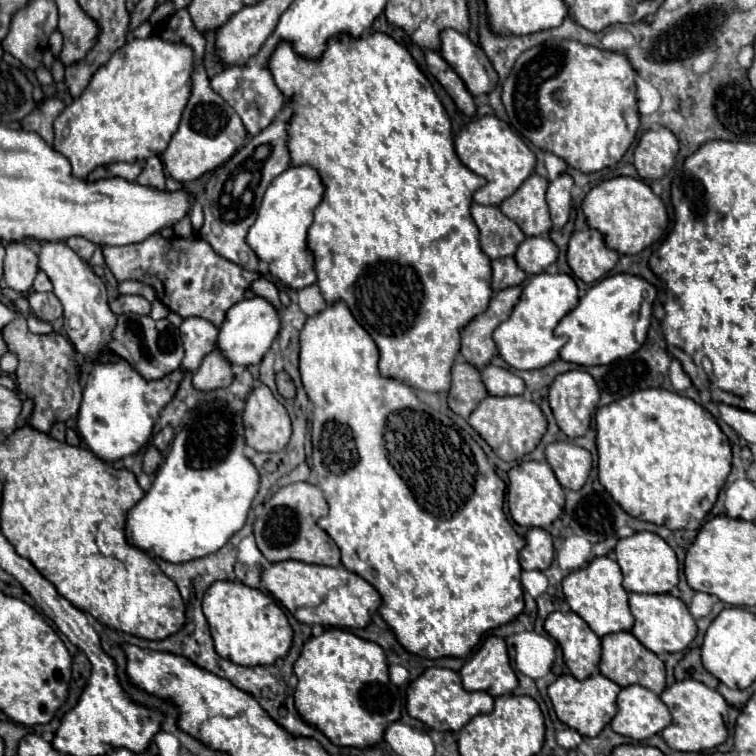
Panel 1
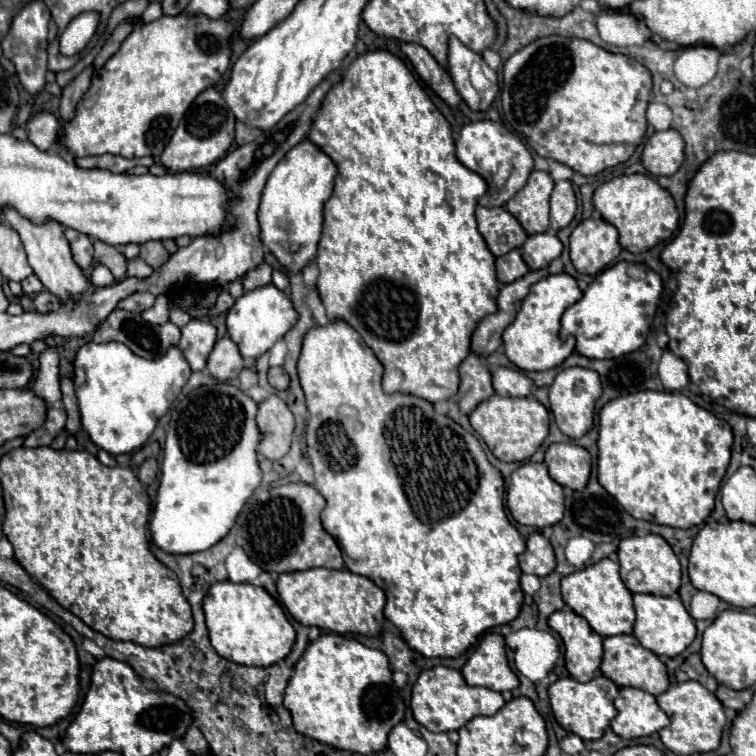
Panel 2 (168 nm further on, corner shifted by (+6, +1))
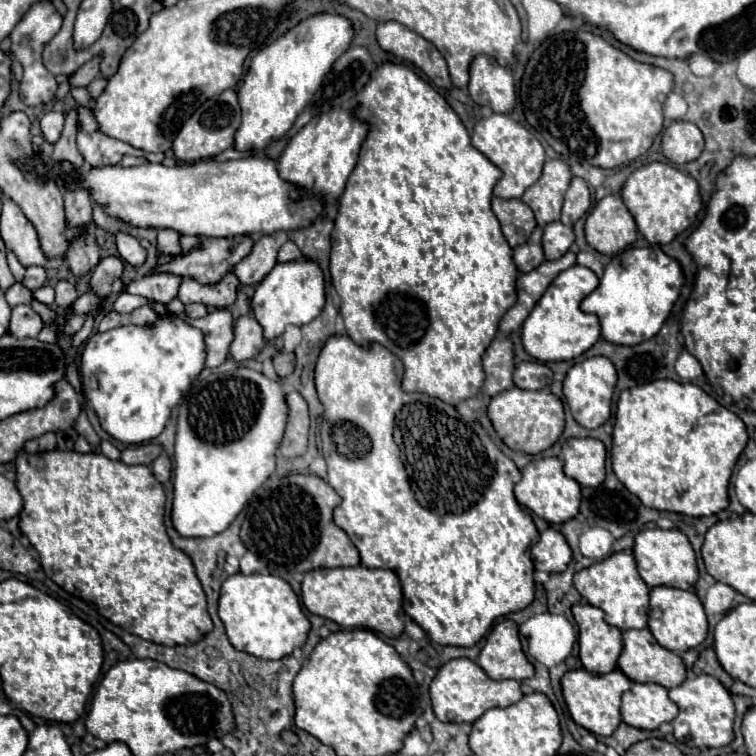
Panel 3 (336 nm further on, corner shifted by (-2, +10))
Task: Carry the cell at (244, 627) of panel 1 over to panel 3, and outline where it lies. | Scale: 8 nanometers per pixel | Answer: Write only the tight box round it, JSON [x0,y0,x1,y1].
[218,574,310,660]

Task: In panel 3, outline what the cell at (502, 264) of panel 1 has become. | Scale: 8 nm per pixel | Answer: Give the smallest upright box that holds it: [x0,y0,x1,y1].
[514,226,544,272]

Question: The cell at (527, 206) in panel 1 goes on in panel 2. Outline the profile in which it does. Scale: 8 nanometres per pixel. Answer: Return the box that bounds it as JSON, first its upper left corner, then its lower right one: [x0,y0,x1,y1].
[506,171,554,235]

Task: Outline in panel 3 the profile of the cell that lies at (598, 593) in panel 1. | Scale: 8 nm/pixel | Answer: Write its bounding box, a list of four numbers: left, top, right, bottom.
[574,552,648,628]

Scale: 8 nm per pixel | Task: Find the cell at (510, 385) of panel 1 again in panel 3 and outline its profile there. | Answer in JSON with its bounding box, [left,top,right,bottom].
[514,362,552,390]

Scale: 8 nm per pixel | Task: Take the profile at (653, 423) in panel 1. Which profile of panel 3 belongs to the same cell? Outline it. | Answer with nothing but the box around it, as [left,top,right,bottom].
[612,380,748,518]

